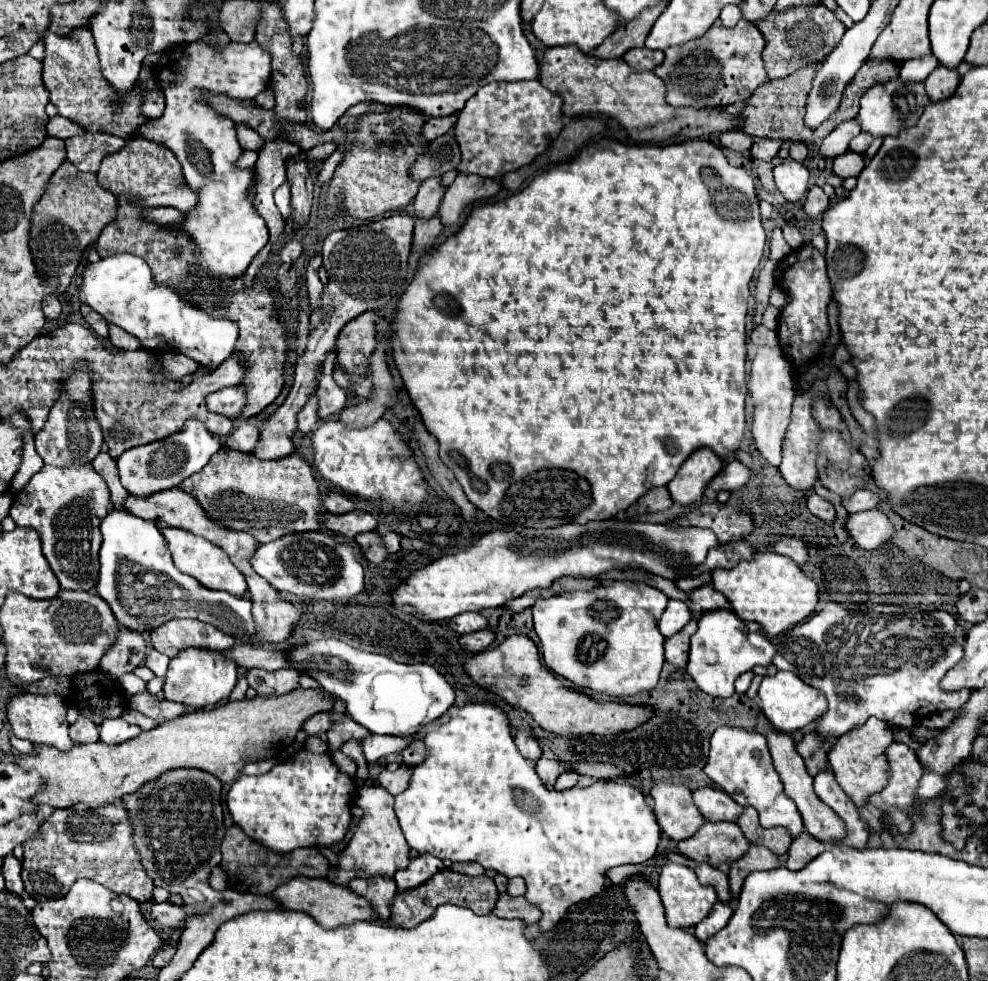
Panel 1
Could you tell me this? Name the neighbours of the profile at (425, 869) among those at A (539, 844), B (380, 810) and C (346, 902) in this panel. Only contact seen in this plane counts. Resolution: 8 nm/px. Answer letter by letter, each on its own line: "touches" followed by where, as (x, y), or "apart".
A: touches (433, 855)
B: touches (401, 869)
C: apart

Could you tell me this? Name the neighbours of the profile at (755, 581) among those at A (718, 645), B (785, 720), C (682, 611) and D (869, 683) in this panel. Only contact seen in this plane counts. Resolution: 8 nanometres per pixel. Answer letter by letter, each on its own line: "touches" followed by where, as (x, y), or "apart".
A: touches (736, 615)
B: apart
C: apart
D: touches (797, 624)

